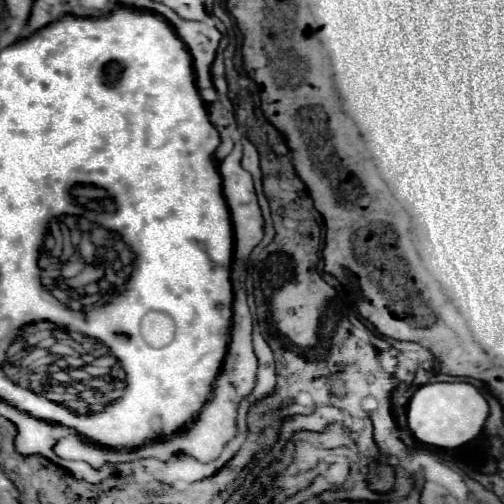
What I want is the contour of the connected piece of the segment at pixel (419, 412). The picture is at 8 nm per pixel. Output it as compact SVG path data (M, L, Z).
M428 383L408 403L408 427L418 441L442 449L456 449L480 435L488 419L488 401L470 383Z

